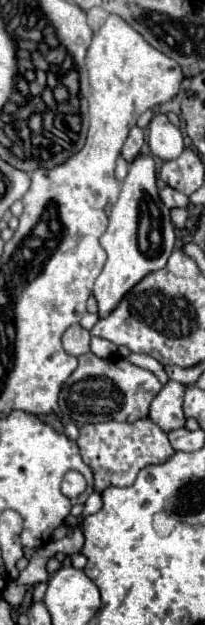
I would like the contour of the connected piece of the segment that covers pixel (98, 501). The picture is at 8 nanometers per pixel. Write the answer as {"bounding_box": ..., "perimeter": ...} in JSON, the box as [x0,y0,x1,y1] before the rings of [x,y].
{"bounding_box":[84,493,102,515],"perimeter":[[[92,493],[84,505],[84,515],[94,515],[102,509],[102,497],[98,493]]]}

